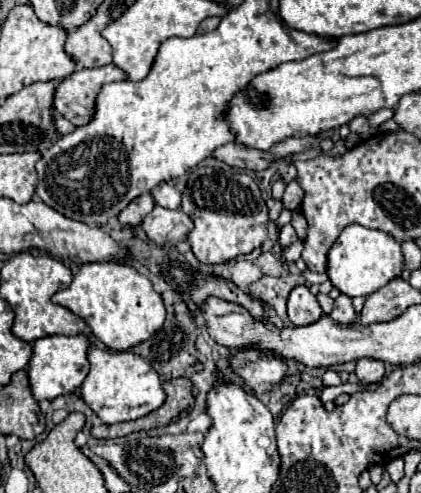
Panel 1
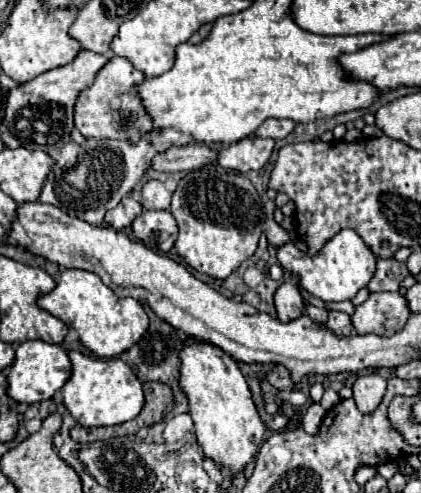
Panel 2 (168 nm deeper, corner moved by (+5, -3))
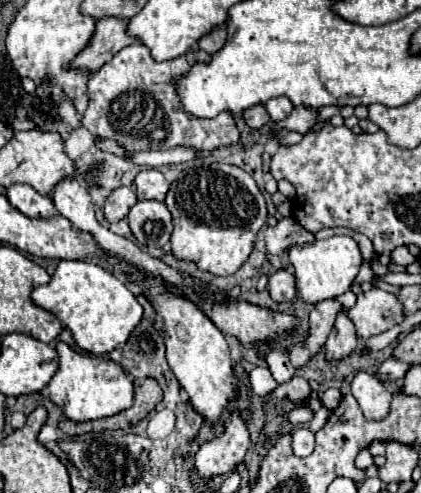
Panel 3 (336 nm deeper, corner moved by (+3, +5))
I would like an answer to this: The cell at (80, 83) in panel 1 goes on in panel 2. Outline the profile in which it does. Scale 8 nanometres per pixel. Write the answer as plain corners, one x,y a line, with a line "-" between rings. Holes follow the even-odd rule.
113,56
99,70
93,86
79,94
75,102
75,128
85,138
131,140
131,144
135,144
143,132
151,132
151,128
155,128
151,124
151,116
147,116
147,110
143,108
143,100
139,100
139,94
135,92
135,84
141,84
143,80
143,72
139,72
127,58

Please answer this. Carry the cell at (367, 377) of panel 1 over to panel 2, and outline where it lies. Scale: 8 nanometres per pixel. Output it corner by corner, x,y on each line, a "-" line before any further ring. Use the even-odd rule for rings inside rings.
363,374
353,384
353,400
363,414
375,412
385,394
387,382
379,374

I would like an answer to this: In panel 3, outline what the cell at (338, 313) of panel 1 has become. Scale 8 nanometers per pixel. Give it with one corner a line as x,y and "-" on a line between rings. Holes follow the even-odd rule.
341,312
325,342
325,348
327,348
325,356
329,360
341,360
341,358
353,354
357,350
357,344
359,344
359,340
355,334
355,326
349,320
349,316
345,312

